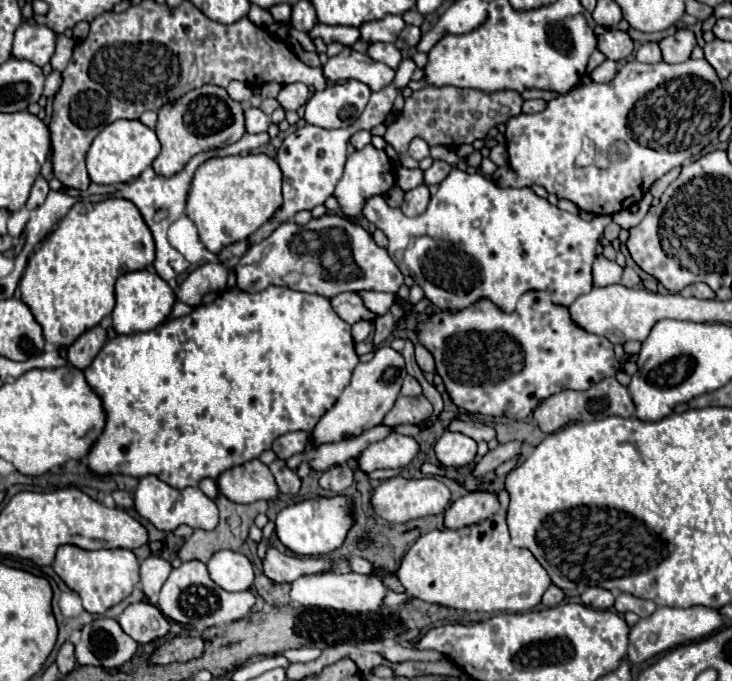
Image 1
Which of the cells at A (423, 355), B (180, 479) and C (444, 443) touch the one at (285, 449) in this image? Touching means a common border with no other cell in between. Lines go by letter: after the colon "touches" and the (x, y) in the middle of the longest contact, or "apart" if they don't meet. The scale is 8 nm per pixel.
A: apart
B: touches (286, 433)
C: apart

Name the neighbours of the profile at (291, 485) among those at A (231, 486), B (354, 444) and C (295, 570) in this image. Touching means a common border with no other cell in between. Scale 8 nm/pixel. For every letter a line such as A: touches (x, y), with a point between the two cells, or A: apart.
A: touches (274, 479)
B: touches (289, 467)
C: apart

